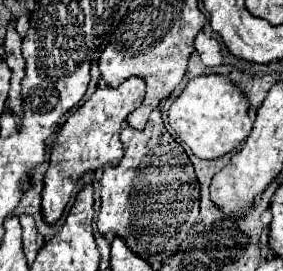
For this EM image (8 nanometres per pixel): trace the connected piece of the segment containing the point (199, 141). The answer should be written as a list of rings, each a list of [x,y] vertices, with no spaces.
[[[201,75],[187,83],[183,93],[169,107],[169,125],[183,143],[201,159],[219,159],[237,149],[251,133],[247,97],[227,77]]]

